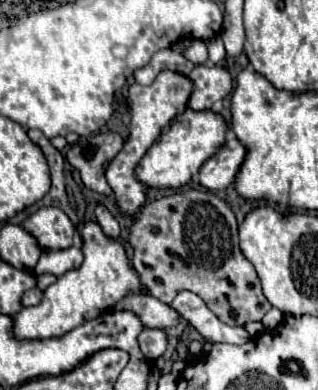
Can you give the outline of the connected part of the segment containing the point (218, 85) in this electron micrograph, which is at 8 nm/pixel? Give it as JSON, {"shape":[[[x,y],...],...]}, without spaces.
{"shape":[[[196,64],[190,72],[190,80],[194,82],[194,92],[188,102],[192,110],[212,108],[216,100],[222,100],[232,92],[232,76],[224,66]]]}

